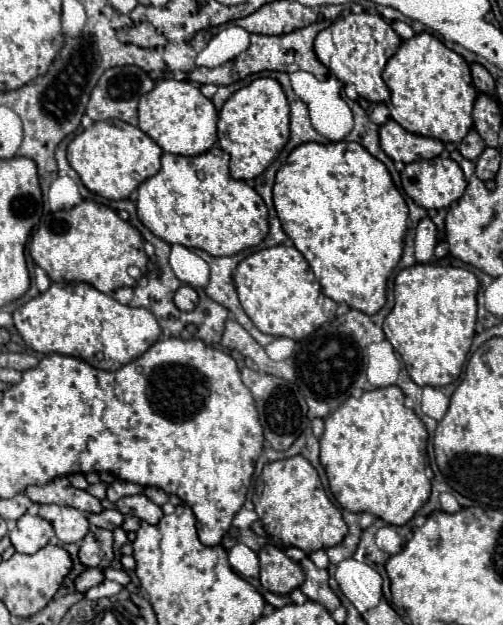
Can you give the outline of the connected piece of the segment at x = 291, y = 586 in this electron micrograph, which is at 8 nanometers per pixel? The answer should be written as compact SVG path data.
M267 544L259 550L261 562L261 586L273 594L289 594L299 588L305 574L297 562L293 562L279 546Z

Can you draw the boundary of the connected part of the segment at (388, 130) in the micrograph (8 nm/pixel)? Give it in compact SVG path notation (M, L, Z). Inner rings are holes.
M389 120L379 130L383 152L395 160L409 164L413 160L431 160L443 152L443 142L435 138L425 138L403 130L395 120Z

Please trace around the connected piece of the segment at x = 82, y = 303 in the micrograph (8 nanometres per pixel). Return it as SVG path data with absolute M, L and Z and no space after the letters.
M55 282L55 284L51 284L51 288L45 294L39 294L37 298L33 298L27 304L23 304L21 308L17 308L13 312L13 320L15 320L15 328L23 336L25 344L29 348L33 348L35 352L67 354L67 356L87 362L89 366L93 366L97 370L109 370L109 372L115 372L121 366L129 364L133 358L139 358L141 354L145 354L145 350L149 350L149 346L153 346L153 342L157 342L161 336L161 326L157 324L157 320L153 318L153 314L149 310L119 304L113 296L103 294L85 282Z

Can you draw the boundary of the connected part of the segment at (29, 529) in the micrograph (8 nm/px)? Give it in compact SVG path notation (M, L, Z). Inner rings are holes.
M31 514L21 516L17 520L17 528L9 532L15 550L21 554L35 554L37 550L47 546L53 536L55 536L53 526L41 516L31 516Z

